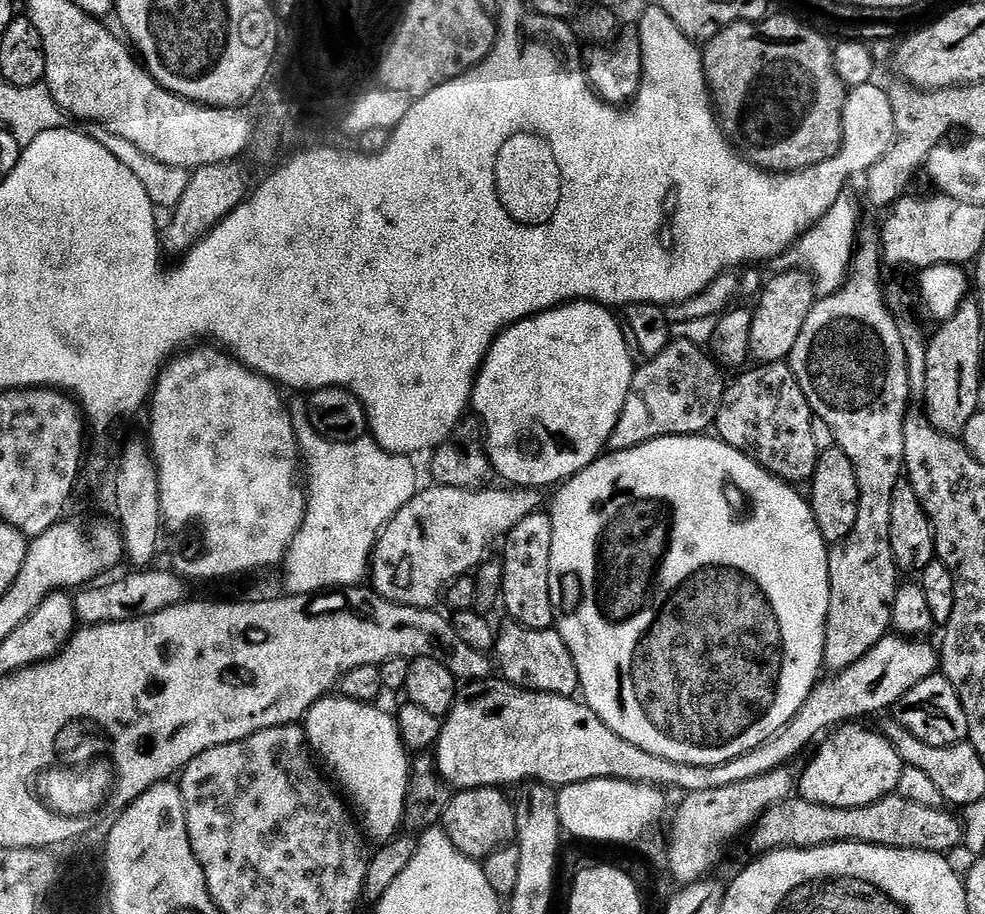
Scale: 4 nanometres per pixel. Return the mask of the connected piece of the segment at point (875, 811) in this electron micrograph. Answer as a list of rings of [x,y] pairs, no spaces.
[[[901,794],[885,796],[883,800],[875,800],[861,808],[835,808],[822,806],[803,798],[796,800],[781,799],[771,804],[752,824],[752,848],[756,854],[777,852],[779,848],[821,848],[827,844],[876,844],[879,848],[913,848],[923,852],[951,853],[951,848],[961,847],[962,824],[948,812],[939,812],[928,804],[919,804],[916,800],[907,800]]]

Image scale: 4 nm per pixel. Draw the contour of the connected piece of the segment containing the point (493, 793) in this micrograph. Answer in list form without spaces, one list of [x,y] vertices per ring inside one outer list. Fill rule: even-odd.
[[[499,787],[466,788],[457,791],[444,807],[442,827],[462,855],[471,860],[483,861],[483,856],[492,856],[503,844],[512,844],[516,839],[516,809],[513,801],[503,796]]]

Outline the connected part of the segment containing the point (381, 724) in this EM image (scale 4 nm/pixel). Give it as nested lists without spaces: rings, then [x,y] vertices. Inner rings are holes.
[[[332,694],[309,710],[302,727],[313,753],[332,767],[331,775],[338,784],[340,779],[339,787],[350,800],[352,795],[351,803],[354,808],[356,803],[355,811],[367,839],[391,841],[403,823],[410,775],[410,756],[400,738],[397,721],[391,715],[388,717],[380,706],[359,704],[357,700],[346,700]]]

